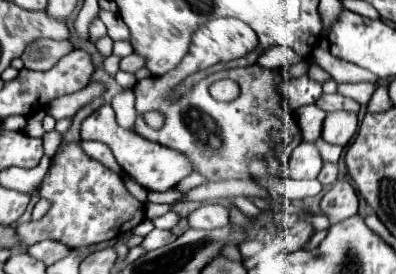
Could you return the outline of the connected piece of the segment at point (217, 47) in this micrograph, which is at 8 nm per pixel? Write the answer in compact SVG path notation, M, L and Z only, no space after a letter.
M216 18L216 20L208 22L208 26L200 26L200 30L196 30L196 34L192 36L192 44L190 44L188 54L182 58L182 62L174 70L170 70L170 74L174 80L182 82L184 78L188 78L188 74L194 74L198 70L206 70L218 62L236 60L236 58L252 52L256 46L258 46L256 32L248 24L244 24L236 18Z

